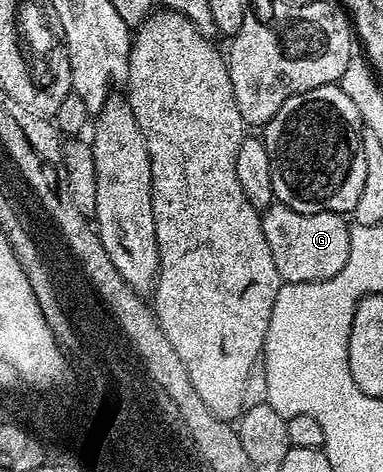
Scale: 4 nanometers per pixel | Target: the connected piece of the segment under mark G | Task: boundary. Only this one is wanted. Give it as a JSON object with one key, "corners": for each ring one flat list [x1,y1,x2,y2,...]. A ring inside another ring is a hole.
{"corners":[[272,204,262,211,261,217,265,240,269,240,269,252,273,252,273,264,277,264,277,272,284,283,320,282,332,278,345,266,345,260,349,258,351,226,344,215,333,212,302,214,288,206]]}

